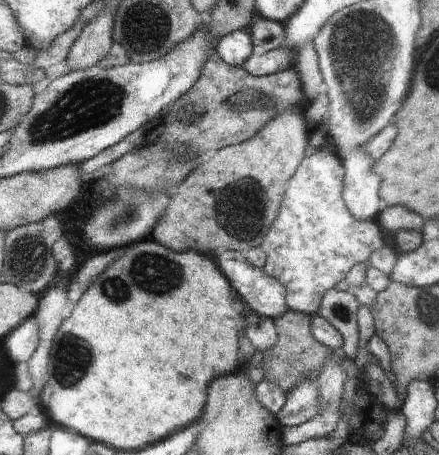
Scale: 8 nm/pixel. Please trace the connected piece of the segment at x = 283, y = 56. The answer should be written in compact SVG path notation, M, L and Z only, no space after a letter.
M278 48L261 55L255 52L240 67L252 75L267 76L292 67L295 61L295 57L290 50Z

